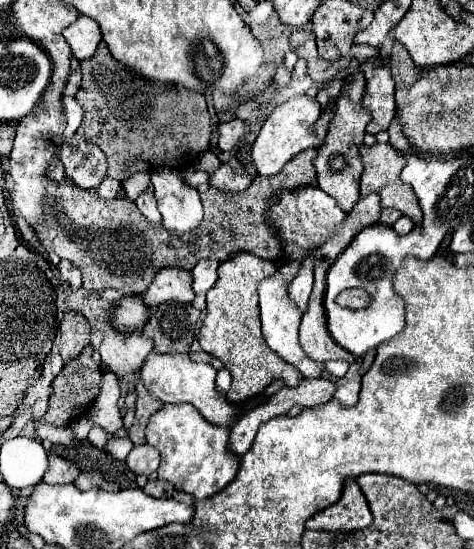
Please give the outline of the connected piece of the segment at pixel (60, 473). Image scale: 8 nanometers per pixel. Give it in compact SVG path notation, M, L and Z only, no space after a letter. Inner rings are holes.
M51 453L49 455L49 467L47 467L45 475L43 475L43 481L53 483L53 485L57 485L57 483L73 483L77 475L79 475L79 469L71 461Z

